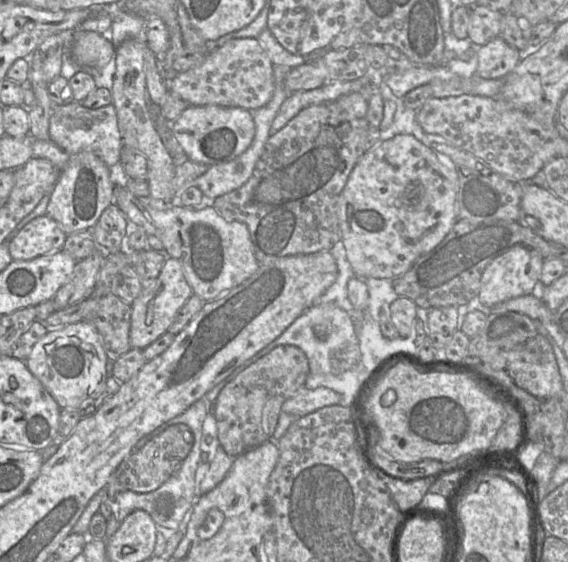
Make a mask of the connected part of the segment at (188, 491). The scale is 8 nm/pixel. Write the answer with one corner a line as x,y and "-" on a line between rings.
201,438
200,442
192,447
175,473
156,490
148,493
137,493
129,490
118,493
116,496
117,516
115,518
122,522
131,512
140,509
146,511
157,525
177,530
187,511
193,509
197,499
195,474
200,464
206,463
208,459
208,454
201,450
202,440

